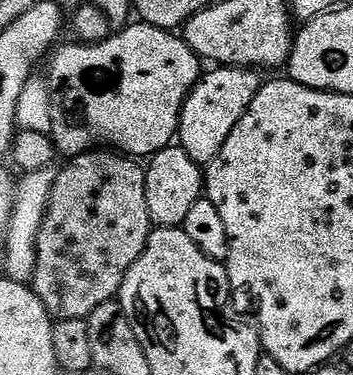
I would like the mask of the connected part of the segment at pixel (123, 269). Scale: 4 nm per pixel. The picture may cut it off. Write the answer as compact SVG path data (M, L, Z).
M94 149L86 151L83 155L74 155L68 160L69 163L65 168L57 171L57 179L53 183L51 189L51 197L47 205L47 213L43 217L43 225L39 229L39 237L37 238L37 260L35 261L35 273L33 274L32 289L39 297L39 301L43 301L43 305L47 308L50 316L54 320L59 319L88 319L89 314L95 309L99 309L99 305L114 302L121 294L121 286L123 285L123 277L127 277L127 269L131 269L131 265L135 265L135 261L139 261L139 253L143 253L143 249L149 240L151 224L149 214L147 213L147 195L145 193L145 173L136 158L130 157L124 153L114 153L109 149Z

